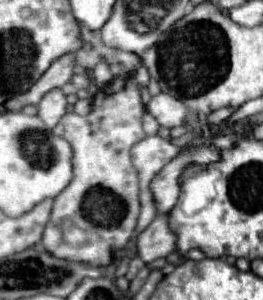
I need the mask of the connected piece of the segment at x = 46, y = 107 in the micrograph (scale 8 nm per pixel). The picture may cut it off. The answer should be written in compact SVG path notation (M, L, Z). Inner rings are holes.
M54 88L50 90L38 104L38 116L44 120L44 124L48 126L48 130L52 130L60 118L66 114L66 96L62 94L60 88Z

